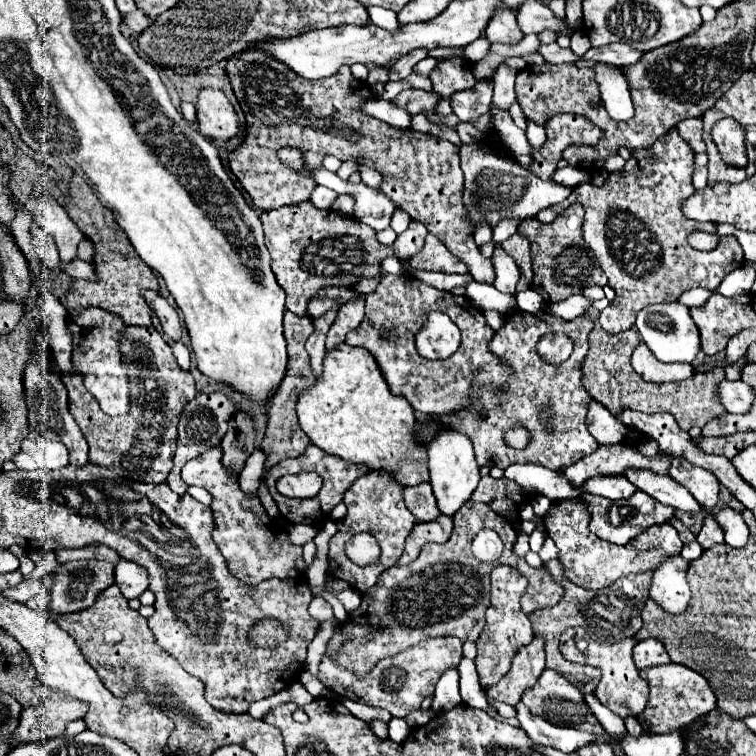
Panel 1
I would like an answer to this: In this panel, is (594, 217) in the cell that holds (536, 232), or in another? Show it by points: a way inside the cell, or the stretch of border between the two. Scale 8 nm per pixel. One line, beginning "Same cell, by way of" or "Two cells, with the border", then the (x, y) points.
Two cells, with the border (535, 218), (544, 224), (552, 223), (562, 213), (562, 210), (567, 209), (573, 203), (579, 202), (585, 209), (582, 226), (584, 240)

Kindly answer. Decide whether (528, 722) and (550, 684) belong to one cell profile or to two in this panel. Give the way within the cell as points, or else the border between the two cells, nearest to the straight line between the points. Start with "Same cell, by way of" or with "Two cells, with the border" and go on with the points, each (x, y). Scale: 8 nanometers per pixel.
Two cells, with the border (521, 702), (523, 702), (526, 708), (530, 709), (534, 716), (542, 717), (553, 725), (572, 727), (573, 729), (586, 732)

